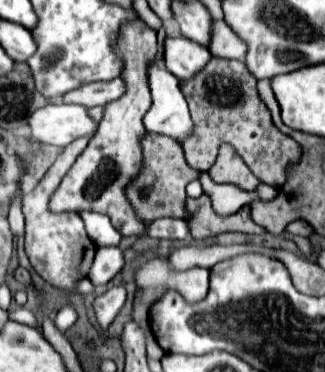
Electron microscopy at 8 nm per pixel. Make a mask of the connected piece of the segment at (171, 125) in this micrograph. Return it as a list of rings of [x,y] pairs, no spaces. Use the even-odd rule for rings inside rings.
[[[160,62],[148,66],[148,88],[152,106],[144,116],[148,132],[160,132],[174,140],[184,138],[192,130],[186,98],[178,88],[178,78],[170,74]]]

